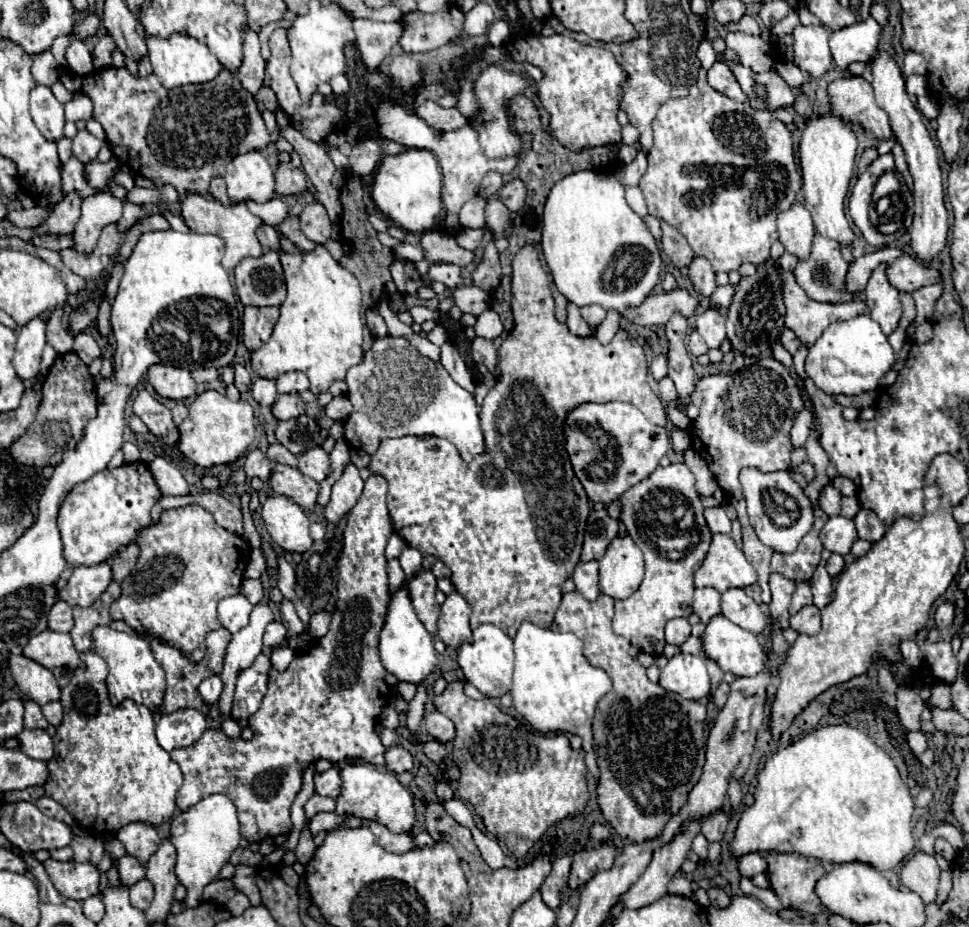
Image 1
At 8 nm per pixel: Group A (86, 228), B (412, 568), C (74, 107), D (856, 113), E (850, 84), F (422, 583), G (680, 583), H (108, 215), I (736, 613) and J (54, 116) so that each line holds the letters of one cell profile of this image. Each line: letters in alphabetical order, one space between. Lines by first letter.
A H
B
C
D E
F
G
I
J

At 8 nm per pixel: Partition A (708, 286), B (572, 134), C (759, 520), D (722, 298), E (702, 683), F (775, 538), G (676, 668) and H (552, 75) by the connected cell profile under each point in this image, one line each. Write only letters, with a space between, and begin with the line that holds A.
A
B H
C F
D
E G

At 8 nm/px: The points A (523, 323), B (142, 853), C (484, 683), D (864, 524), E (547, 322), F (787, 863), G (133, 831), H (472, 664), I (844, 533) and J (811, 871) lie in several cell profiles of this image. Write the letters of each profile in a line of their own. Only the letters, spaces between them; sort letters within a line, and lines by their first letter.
A E
B G
C H
D
F J
I

